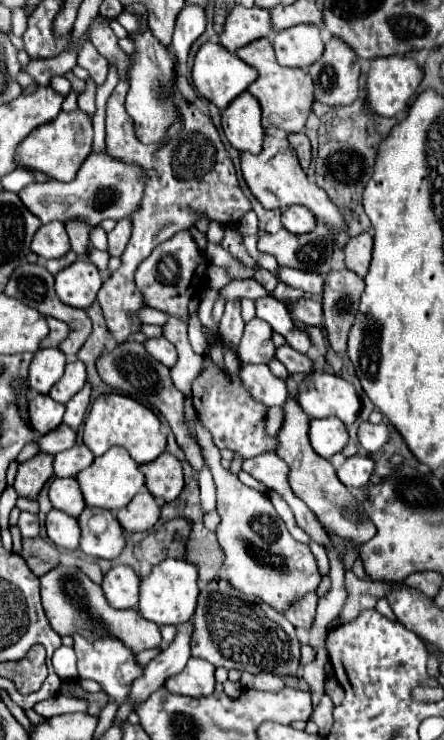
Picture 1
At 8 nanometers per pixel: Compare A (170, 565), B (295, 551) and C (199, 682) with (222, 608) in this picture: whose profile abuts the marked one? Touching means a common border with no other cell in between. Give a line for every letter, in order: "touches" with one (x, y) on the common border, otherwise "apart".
A: touches (196, 604)
B: touches (249, 595)
C: touches (204, 659)

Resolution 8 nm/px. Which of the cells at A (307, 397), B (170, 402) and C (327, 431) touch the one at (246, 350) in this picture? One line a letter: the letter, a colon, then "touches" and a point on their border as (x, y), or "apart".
A: apart
B: apart
C: apart

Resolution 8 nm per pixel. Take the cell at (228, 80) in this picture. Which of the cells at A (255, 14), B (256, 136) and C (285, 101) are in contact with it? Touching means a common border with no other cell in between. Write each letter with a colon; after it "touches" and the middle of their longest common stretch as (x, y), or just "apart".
A: touches (224, 47)
B: touches (234, 98)
C: touches (250, 66)

